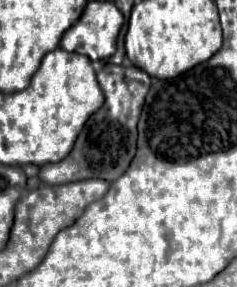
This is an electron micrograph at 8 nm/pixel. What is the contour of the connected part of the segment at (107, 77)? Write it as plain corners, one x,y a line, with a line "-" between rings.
106,63
104,69
98,73
98,83
106,97
104,105
92,115
92,121
84,125
74,143
74,149
66,159
40,167
40,181
48,185
62,185
82,179
104,179
112,183
122,173
126,173
136,153
136,123
140,117
144,97
150,89
150,77
136,67

